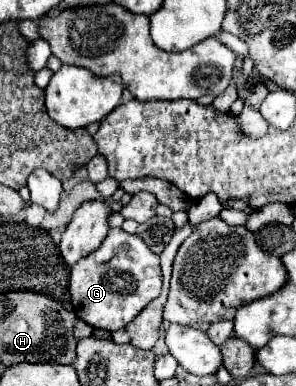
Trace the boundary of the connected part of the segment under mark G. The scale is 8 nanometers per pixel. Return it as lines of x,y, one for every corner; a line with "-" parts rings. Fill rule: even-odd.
110,228
102,244
80,258
70,268
70,296
74,312
96,330
116,332
134,320
162,290
160,256
154,254
142,238
126,234
122,228

